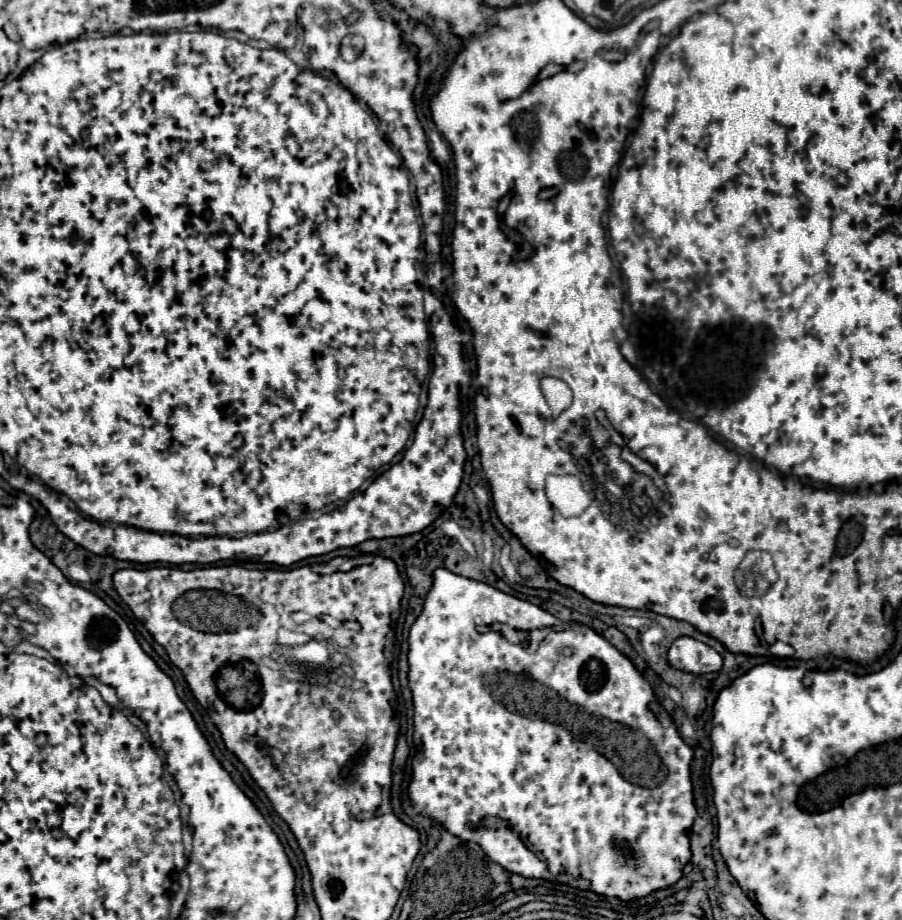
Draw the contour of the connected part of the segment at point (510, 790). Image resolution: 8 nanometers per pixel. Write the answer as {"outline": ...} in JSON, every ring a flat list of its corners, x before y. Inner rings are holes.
{"outline":[[437,568,433,572,433,586,427,594,423,612,415,620,415,624,411,626,411,632,409,632,409,688,413,692,414,734,417,734,414,735,414,741,421,742,420,746,417,746,421,750,412,759,409,798,411,798,413,806,417,806,425,816,437,820,445,830,453,832,455,836,461,836,461,840,481,844,485,854,493,862,501,864,507,872,521,874,525,878,543,878,543,880,551,880,551,882,563,882,563,884,569,884,573,888,591,890,591,892,597,892,597,894,603,894,603,896,615,896,615,898,621,898,621,900,643,898,643,896,651,894,653,890,661,890,661,888,675,884,681,878,683,866,691,858,689,832,691,832,693,820,697,816,697,810,695,810,695,804,693,804,691,774,689,774,689,764,691,764,691,758,694,757,694,752,681,740,677,728,665,728,659,722,659,718,649,708,649,704,655,700,653,688,637,672,633,662,627,656,623,656,615,646,611,646,611,642,605,640,601,634,597,634,595,630,587,628,587,626,567,626,559,618,551,616,549,612,541,610,539,606,535,606,527,600,505,594,505,592,501,592,501,590,489,586,489,584,463,578,463,576,453,574,445,568],[495,622,507,624,507,626,512,626,521,631,523,633,522,644,526,640,526,631,551,628,551,632,539,644,537,652,531,654,521,644,499,642,499,632,493,632,493,630,487,628],[493,674,497,674,497,688,505,688,505,692,493,692,491,680,487,680],[603,752,609,752,611,764,607,762,607,758,601,760],[489,818,503,820,503,824,497,826,497,828,491,828,491,826,487,826]]}

